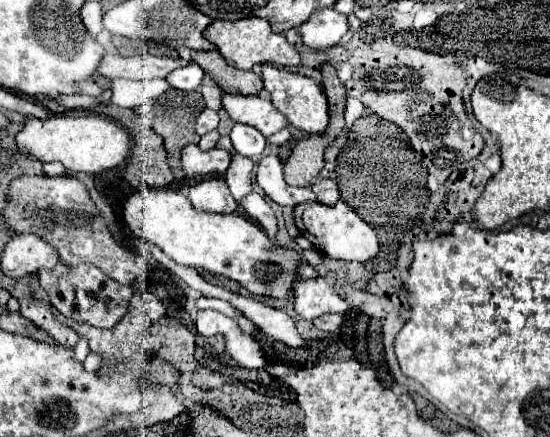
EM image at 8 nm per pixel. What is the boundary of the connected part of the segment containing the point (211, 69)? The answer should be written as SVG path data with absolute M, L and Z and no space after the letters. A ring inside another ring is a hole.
M218 50L210 52L192 52L192 60L222 88L230 94L260 94L262 78L252 70L240 70L224 62Z

